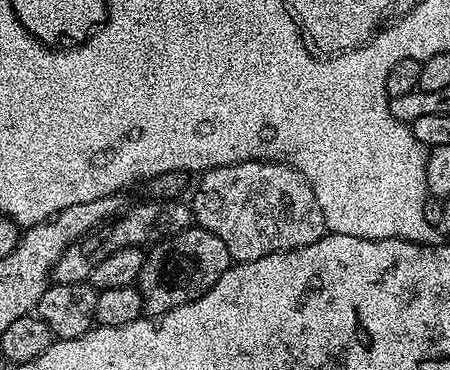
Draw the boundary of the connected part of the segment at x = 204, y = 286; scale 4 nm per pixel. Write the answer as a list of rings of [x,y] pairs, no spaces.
[[[193,228],[162,242],[157,242],[144,255],[142,272],[138,279],[144,301],[144,314],[159,316],[179,306],[187,306],[203,296],[233,265],[226,244],[214,232]]]

